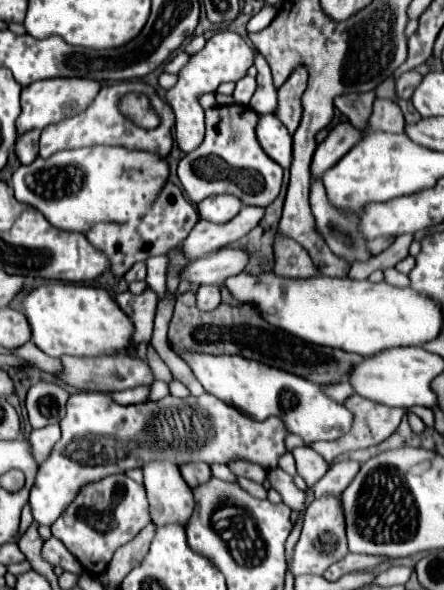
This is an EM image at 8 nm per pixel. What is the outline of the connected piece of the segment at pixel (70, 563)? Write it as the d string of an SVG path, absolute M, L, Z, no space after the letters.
M51 537L49 541L45 541L43 545L43 557L51 563L51 565L61 565L65 571L71 571L71 573L83 573L79 561L67 551L67 547L57 541L55 537Z

